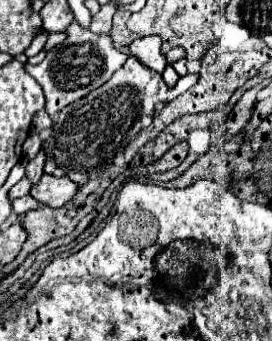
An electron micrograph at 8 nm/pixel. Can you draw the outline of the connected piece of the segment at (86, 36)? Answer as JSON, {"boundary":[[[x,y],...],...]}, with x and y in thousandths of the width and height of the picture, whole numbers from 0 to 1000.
{"boundary":[[[290,73],[254,79],[254,109],[195,138],[173,167],[143,191],[92,191],[92,208],[158,255],[165,290],[173,290],[173,331],[195,343],[210,337],[239,308],[327,279],[357,255],[371,255],[452,185],[467,179],[467,161],[430,150],[408,126],[408,109],[349,103],[335,91],[298,85]]]}

